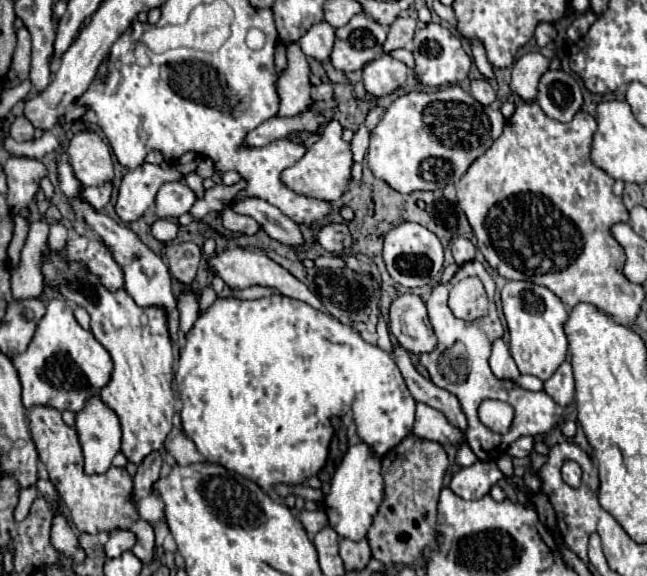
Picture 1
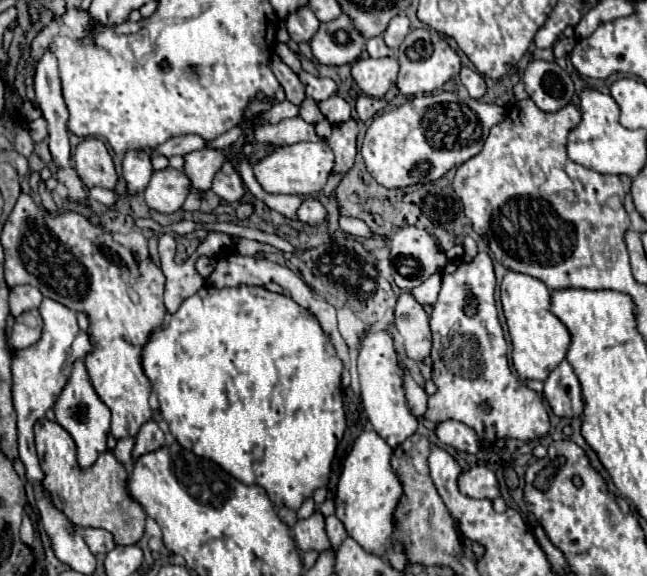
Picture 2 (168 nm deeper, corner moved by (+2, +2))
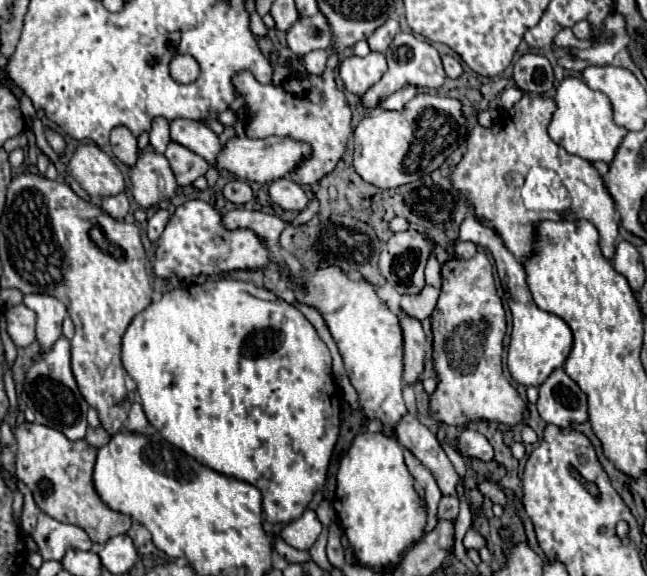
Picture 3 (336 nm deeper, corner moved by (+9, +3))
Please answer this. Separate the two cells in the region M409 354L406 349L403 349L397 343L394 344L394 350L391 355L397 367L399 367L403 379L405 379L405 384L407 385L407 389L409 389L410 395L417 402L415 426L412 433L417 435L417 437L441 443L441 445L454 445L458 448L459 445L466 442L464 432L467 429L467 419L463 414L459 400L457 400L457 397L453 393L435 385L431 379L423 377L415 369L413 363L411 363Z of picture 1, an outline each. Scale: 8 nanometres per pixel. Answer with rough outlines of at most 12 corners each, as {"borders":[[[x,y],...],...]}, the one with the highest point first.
{"borders":[[[394,344],[393,360],[416,402],[447,416],[466,432],[457,397],[415,369],[410,353]],[[417,402],[417,437],[454,445],[466,442],[444,413]]]}

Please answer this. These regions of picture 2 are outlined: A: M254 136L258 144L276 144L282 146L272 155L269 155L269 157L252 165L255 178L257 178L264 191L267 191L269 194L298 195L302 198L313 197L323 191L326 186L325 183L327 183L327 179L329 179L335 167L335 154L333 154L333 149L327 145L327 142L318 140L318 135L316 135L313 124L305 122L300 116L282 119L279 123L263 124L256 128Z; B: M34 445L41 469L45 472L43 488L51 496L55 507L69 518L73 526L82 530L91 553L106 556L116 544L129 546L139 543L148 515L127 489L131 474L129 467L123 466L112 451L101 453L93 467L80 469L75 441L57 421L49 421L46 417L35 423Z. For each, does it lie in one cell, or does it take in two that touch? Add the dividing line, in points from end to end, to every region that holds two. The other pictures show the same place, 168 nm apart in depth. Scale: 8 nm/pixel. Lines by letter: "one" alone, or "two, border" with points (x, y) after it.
A: two, border (318, 140), (302, 140), (282, 146)
B: two, border (81, 529), (84, 527), (105, 528), (112, 535), (115, 544)

